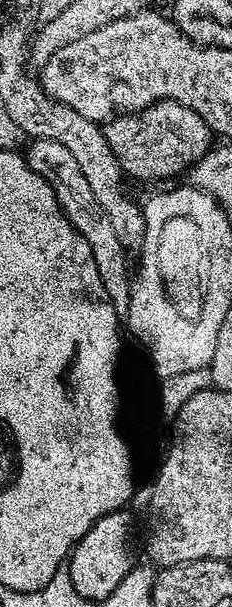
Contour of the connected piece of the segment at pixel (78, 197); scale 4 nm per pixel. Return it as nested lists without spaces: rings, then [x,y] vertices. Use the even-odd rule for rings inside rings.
[[[33,139],[26,151],[28,165],[34,171],[51,183],[54,194],[60,199],[60,208],[64,216],[76,228],[82,238],[90,246],[90,254],[94,254],[94,262],[98,266],[98,275],[102,277],[102,286],[106,286],[106,294],[110,294],[110,302],[114,306],[117,317],[127,317],[128,307],[134,295],[133,285],[128,284],[129,253],[124,251],[118,234],[114,232],[114,225],[98,201],[94,198],[94,190],[78,165],[75,157],[66,146],[50,139]]]

